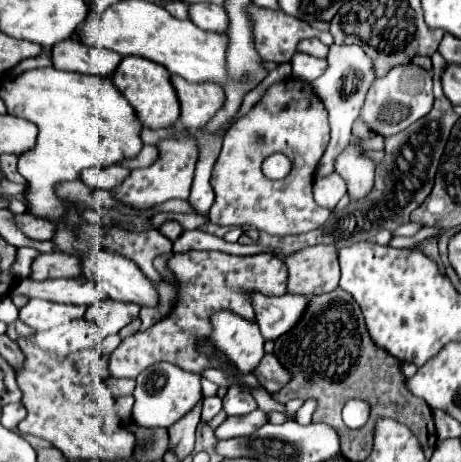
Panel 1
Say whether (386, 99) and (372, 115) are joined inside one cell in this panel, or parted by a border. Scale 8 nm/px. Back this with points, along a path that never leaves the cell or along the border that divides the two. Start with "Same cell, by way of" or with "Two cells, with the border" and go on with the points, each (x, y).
Same cell, by way of (379, 105)

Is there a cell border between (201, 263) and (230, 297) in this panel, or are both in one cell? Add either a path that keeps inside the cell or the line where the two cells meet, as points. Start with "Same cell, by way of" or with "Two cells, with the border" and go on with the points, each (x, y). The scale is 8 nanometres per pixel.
Same cell, by way of (210, 265)

